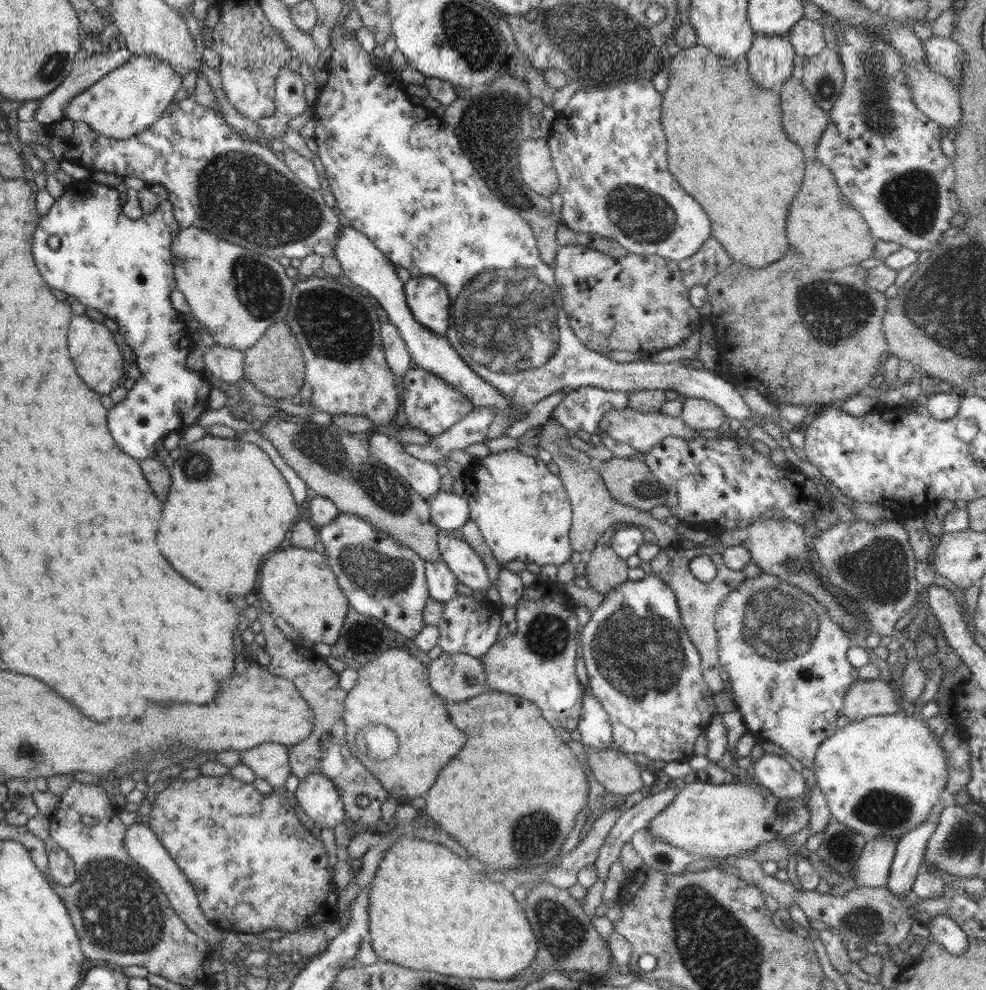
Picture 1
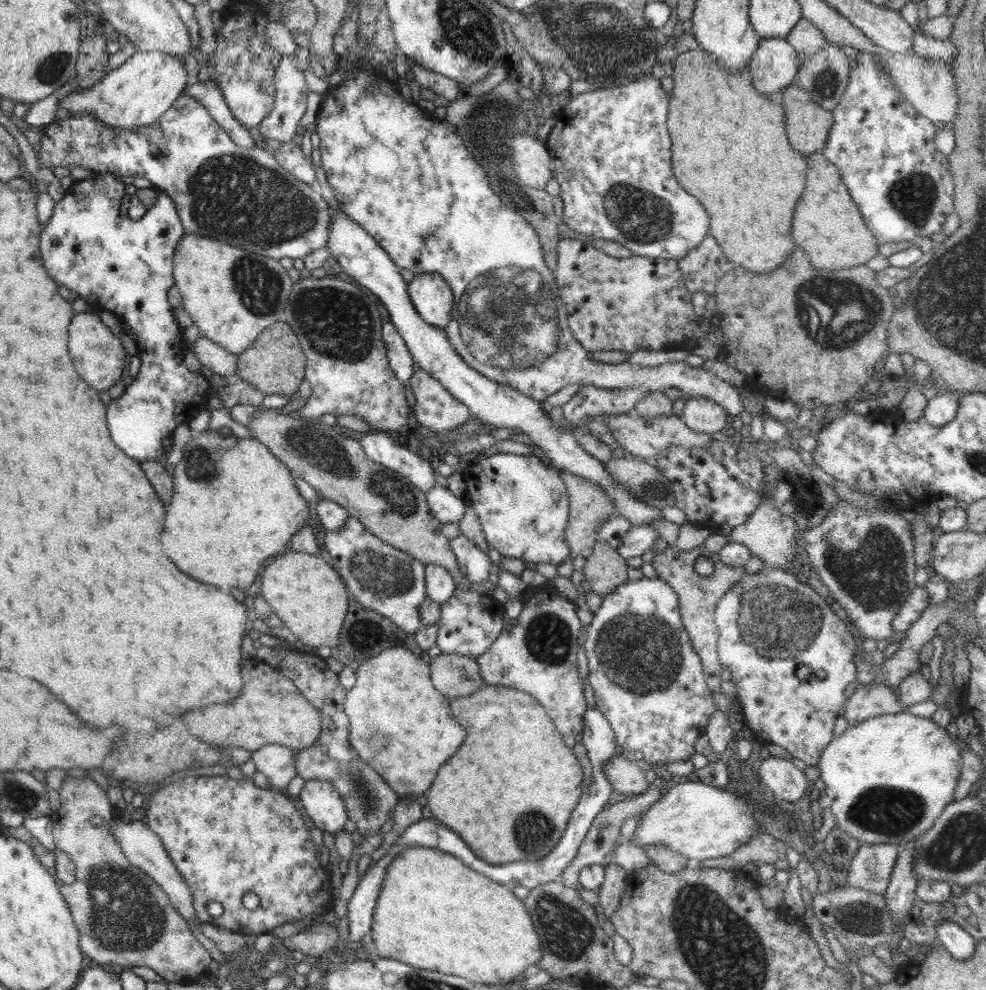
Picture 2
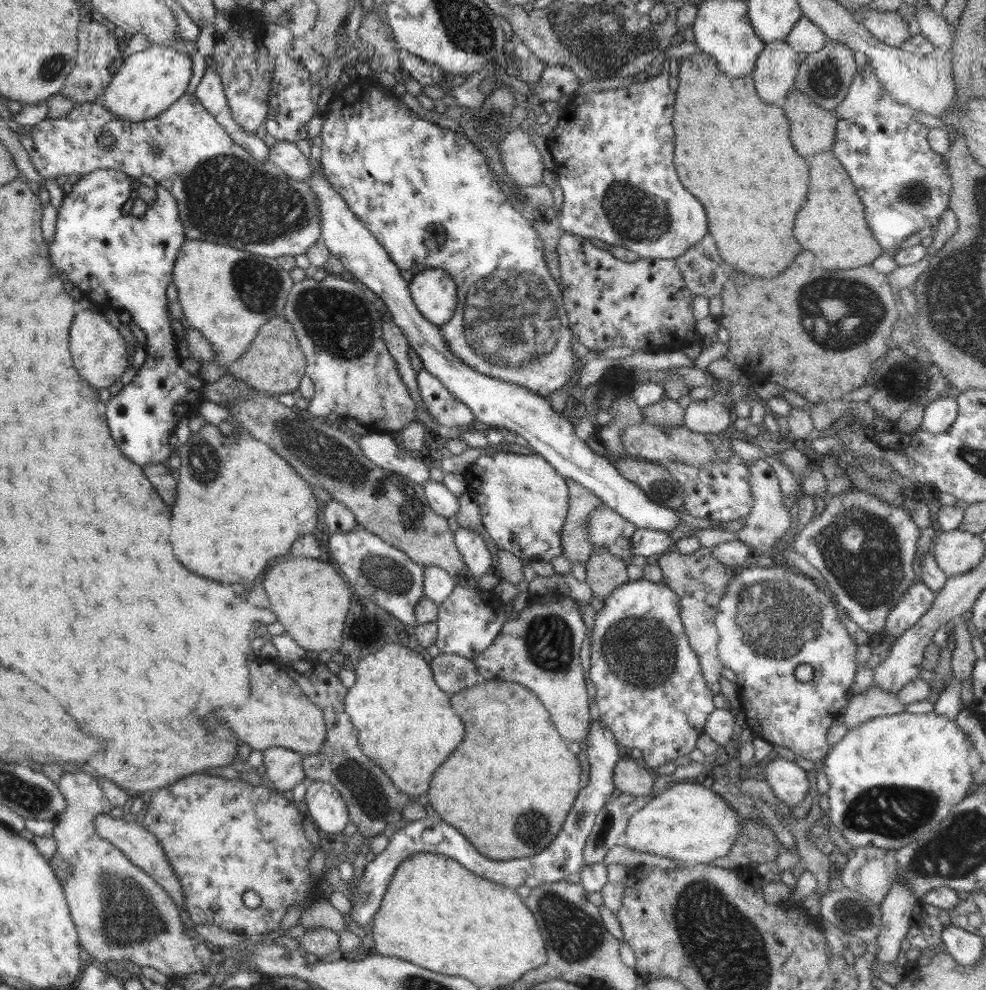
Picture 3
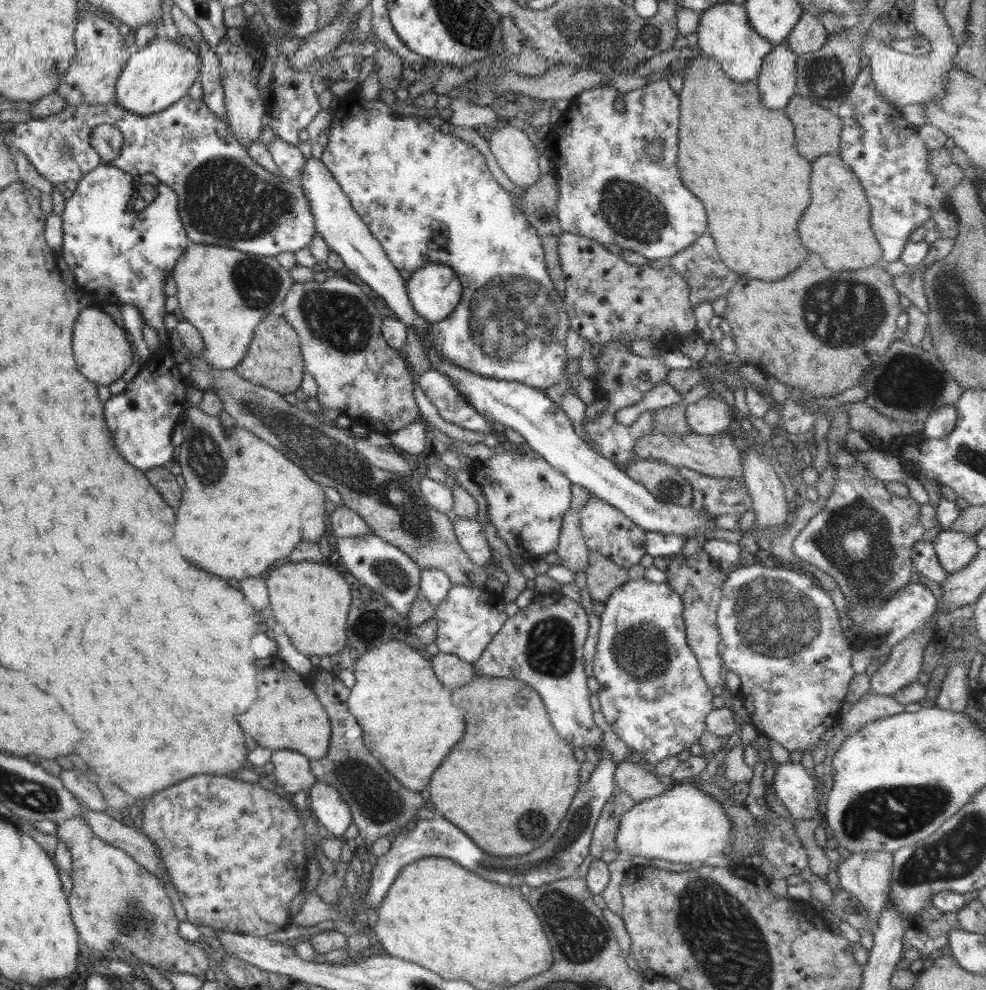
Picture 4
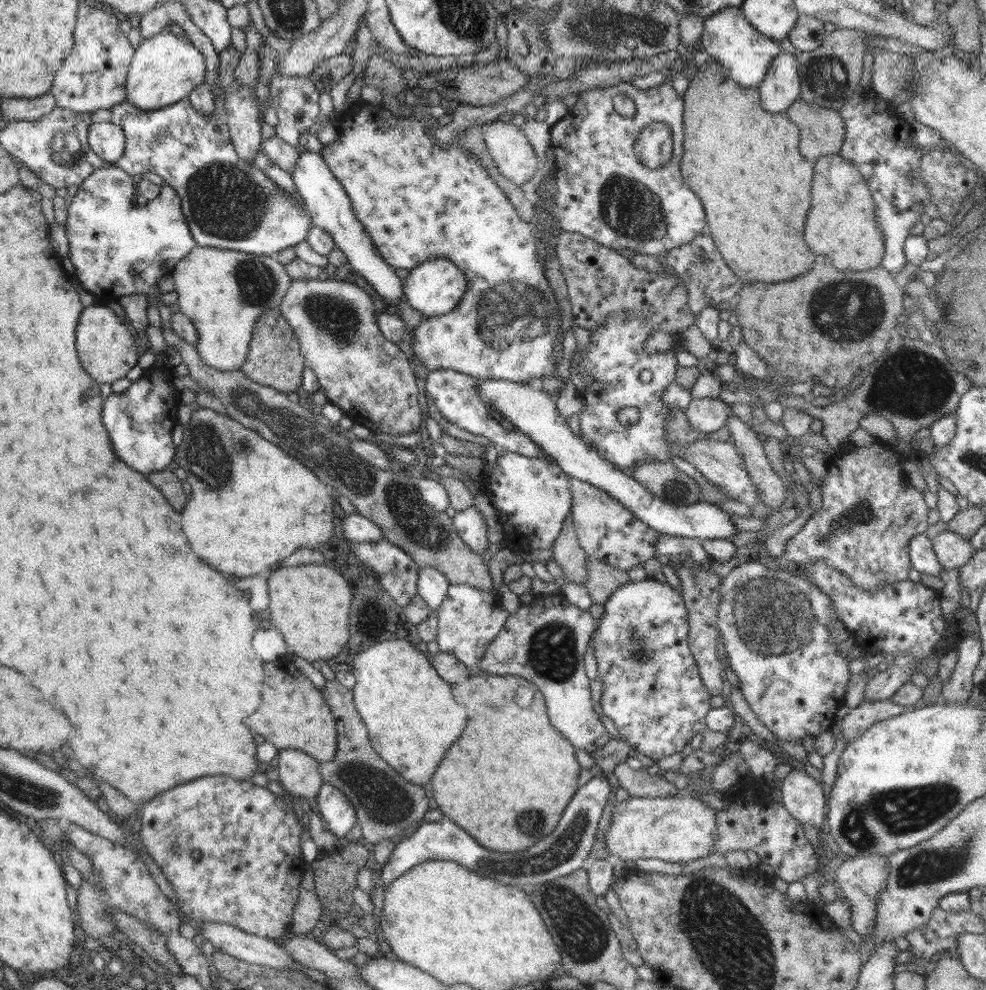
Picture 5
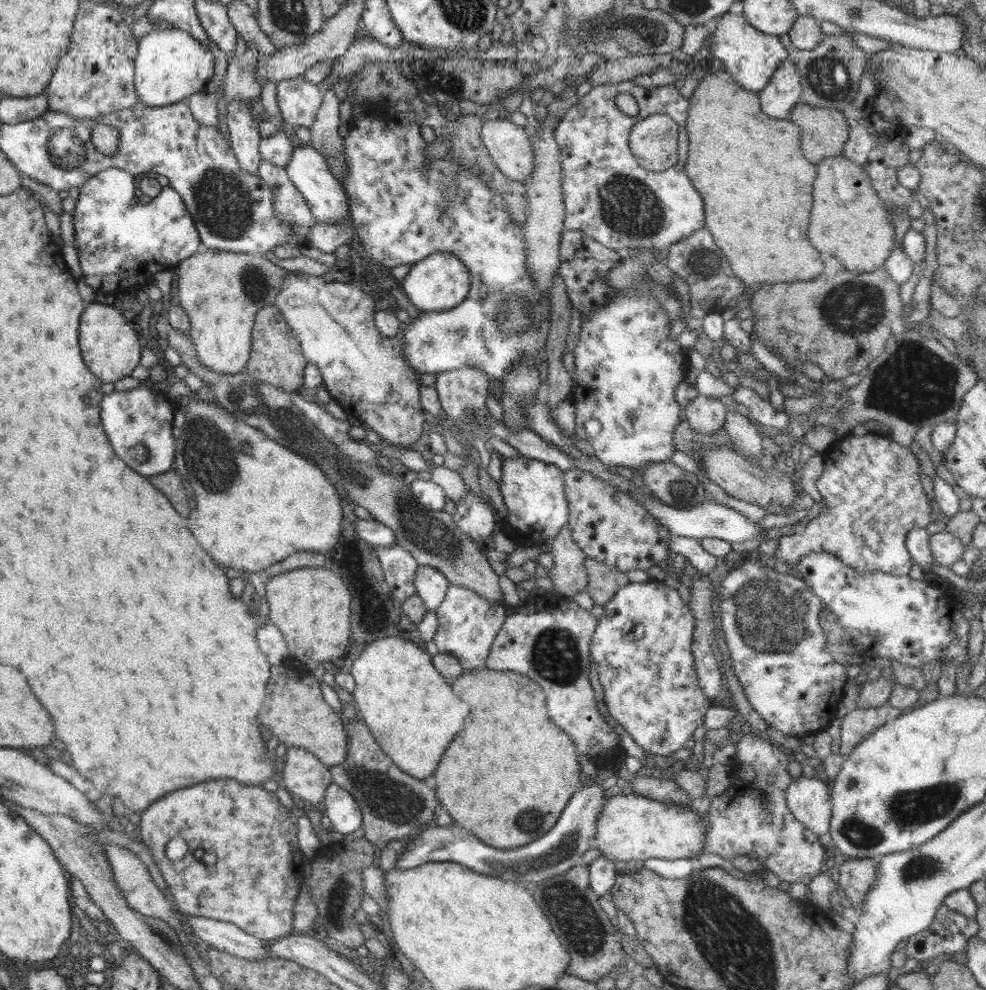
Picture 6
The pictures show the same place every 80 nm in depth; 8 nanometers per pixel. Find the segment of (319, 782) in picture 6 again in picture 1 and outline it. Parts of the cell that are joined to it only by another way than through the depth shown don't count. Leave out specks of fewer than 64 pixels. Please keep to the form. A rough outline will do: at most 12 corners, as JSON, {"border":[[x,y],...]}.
{"border":[[265,742],[239,754],[274,788],[291,774],[287,747]]}

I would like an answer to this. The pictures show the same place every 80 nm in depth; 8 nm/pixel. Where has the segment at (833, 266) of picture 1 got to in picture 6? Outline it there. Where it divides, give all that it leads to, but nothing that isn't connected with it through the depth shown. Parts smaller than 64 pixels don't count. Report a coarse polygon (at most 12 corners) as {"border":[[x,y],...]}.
{"border":[[822,159],[808,240],[858,273],[893,248],[868,173]]}

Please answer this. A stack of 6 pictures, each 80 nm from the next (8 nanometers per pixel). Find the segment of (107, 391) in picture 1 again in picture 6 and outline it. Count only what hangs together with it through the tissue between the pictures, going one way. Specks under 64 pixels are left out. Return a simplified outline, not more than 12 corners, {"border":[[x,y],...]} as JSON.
{"border":[[94,302],[80,320],[84,364],[102,383],[130,377],[143,349],[134,319]]}

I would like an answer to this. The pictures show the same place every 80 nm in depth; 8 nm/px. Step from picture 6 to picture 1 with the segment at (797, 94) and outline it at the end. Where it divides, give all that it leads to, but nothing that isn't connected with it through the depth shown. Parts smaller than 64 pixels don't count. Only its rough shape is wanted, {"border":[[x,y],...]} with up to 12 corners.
{"border":[[756,33],[744,56],[750,78],[776,91],[792,74],[786,37]]}

